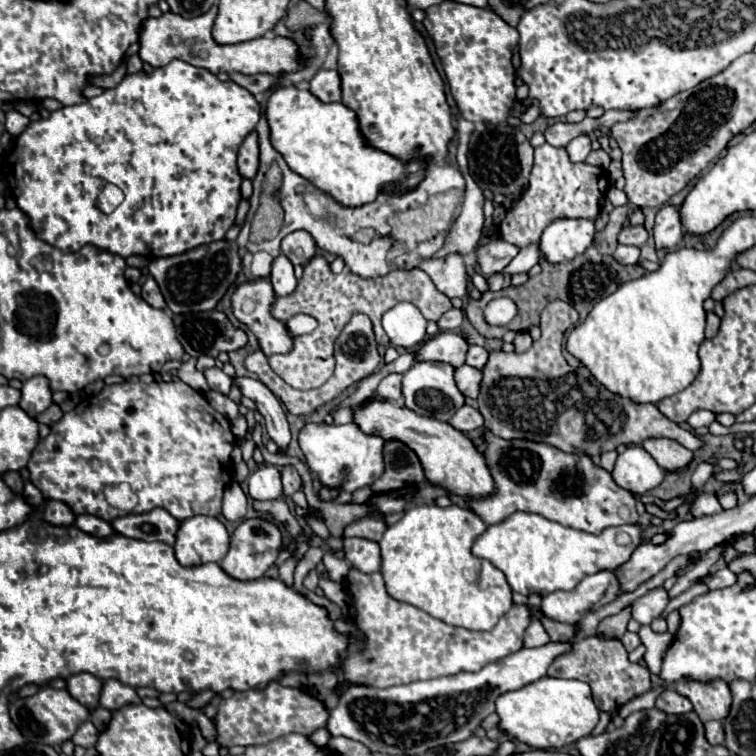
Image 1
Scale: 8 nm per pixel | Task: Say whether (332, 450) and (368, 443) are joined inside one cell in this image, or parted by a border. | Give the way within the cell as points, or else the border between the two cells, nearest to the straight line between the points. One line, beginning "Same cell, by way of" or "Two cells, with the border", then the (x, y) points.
Same cell, by way of (332, 451)

